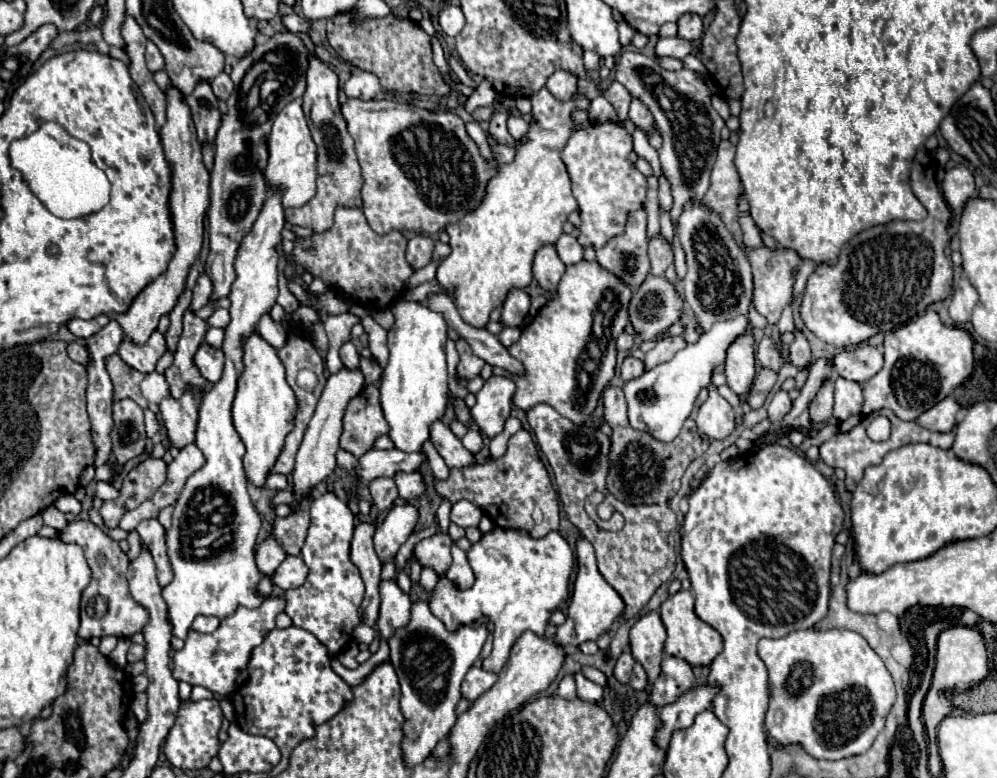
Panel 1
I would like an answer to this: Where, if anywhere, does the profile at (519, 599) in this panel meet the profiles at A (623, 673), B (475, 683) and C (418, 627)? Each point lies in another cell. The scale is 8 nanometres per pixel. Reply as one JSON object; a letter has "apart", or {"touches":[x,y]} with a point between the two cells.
{"A":"apart","B":{"touches":[489,671]},"C":{"touches":[441,619]}}

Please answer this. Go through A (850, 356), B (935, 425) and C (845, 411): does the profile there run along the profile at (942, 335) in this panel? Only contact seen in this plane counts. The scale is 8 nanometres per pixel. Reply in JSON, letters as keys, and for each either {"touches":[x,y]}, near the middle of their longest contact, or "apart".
{"A":{"touches":[879,370]},"B":{"touches":[934,405]},"C":{"touches":[863,399]}}

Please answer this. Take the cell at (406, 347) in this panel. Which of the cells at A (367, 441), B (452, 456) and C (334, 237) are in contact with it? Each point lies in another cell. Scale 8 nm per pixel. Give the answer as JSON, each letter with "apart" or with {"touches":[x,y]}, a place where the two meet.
{"A":{"touches":[382,410]},"B":{"touches":[430,427]},"C":{"touches":[394,303]}}

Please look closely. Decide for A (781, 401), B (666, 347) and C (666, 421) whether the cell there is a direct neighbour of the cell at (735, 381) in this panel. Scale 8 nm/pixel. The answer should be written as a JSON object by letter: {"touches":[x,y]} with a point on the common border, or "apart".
{"A":"apart","B":"apart","C":{"touches":[730,345]}}

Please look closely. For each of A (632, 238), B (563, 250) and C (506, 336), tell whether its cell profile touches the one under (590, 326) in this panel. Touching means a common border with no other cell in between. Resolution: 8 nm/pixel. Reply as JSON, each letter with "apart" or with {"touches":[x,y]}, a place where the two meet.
{"A":{"touches":[614,274]},"B":{"touches":[575,263]},"C":{"touches":[517,340]}}

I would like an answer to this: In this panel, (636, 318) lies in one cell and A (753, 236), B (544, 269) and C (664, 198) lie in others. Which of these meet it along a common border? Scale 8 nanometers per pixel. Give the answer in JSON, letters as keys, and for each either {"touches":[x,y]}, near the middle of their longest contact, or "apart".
{"A":"apart","B":"apart","C":"apart"}

